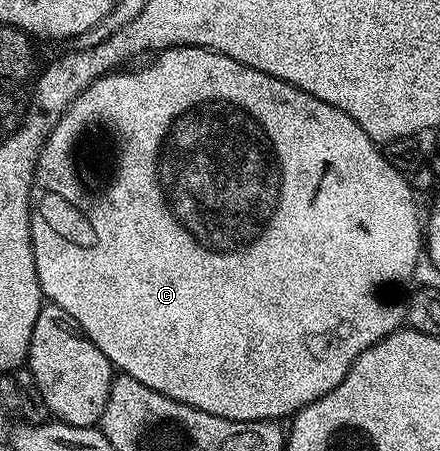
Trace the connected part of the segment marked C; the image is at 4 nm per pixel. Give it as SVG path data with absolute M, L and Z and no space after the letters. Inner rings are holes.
M177 45L175 49L161 50L154 59L151 65L146 65L135 73L111 71L100 80L94 81L92 87L88 87L88 91L84 91L80 99L72 103L72 107L68 107L68 111L60 119L60 123L56 123L52 135L42 148L34 172L34 191L30 203L30 242L34 248L34 262L43 298L49 304L68 311L68 315L76 319L86 338L96 343L100 351L104 351L104 355L118 373L127 373L132 379L144 383L144 387L160 391L160 395L168 395L180 403L233 421L278 421L283 419L282 417L293 418L294 414L308 403L328 395L328 391L335 389L345 379L352 363L359 355L376 342L383 341L388 334L403 324L403 302L390 297L386 288L408 280L418 265L418 256L421 258L424 253L424 225L420 217L418 221L418 205L414 202L416 194L410 188L407 174L396 171L396 167L388 163L385 152L372 138L347 113L324 103L324 99L316 99L316 95L308 95L308 91L300 91L284 79L276 79L272 75L264 75L264 71L256 71L244 63L236 63L236 59L223 53L216 53L213 49L201 49L195 45Z

